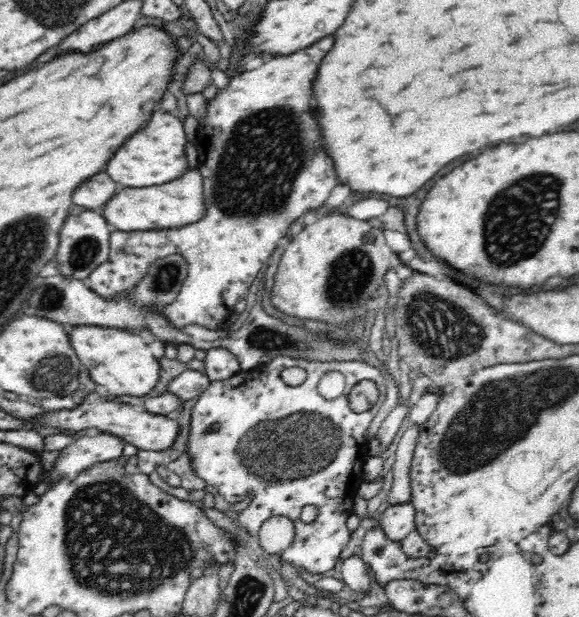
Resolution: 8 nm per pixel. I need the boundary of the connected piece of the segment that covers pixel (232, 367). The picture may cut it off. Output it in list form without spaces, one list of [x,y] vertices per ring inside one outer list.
[[[215,346],[205,350],[204,375],[210,383],[227,380],[241,369],[236,355],[230,349]]]

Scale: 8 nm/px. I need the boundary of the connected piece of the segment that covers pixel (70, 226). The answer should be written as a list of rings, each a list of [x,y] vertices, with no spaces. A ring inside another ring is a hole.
[[[73,205],[63,220],[64,226],[60,228],[59,246],[53,258],[62,278],[73,278],[85,281],[87,276],[108,258],[109,239],[112,228],[98,210],[93,211],[78,205]]]

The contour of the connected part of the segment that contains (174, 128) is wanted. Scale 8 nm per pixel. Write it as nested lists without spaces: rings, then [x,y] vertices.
[[[163,110],[150,114],[148,122],[132,134],[120,150],[110,158],[103,171],[120,187],[142,188],[164,184],[184,174],[187,169],[183,156],[186,142],[183,124],[178,118]]]

